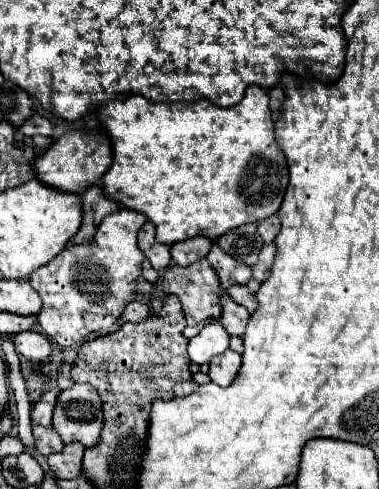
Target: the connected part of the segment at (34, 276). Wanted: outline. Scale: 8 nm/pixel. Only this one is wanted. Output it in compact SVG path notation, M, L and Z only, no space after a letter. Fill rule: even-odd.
M120 208L118 212L108 214L100 222L98 236L92 242L66 246L56 258L44 264L44 268L36 268L30 274L30 282L44 302L38 314L38 322L46 332L46 336L50 336L54 342L58 342L64 348L78 348L85 341L92 340L94 332L104 332L118 320L124 306L132 302L136 296L136 278L140 276L142 260L144 260L144 254L136 244L136 234L144 222L146 216L142 216L140 212Z

